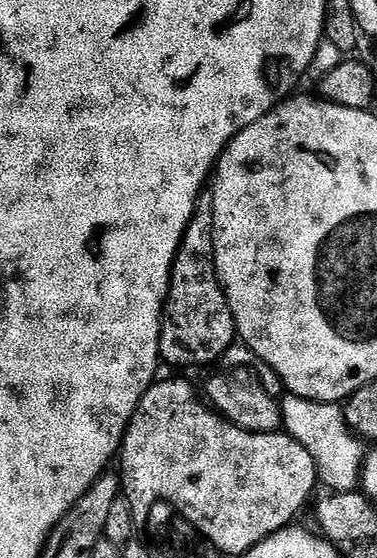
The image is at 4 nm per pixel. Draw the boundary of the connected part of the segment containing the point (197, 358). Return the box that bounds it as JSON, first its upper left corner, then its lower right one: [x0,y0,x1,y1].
[158,194,236,364]

